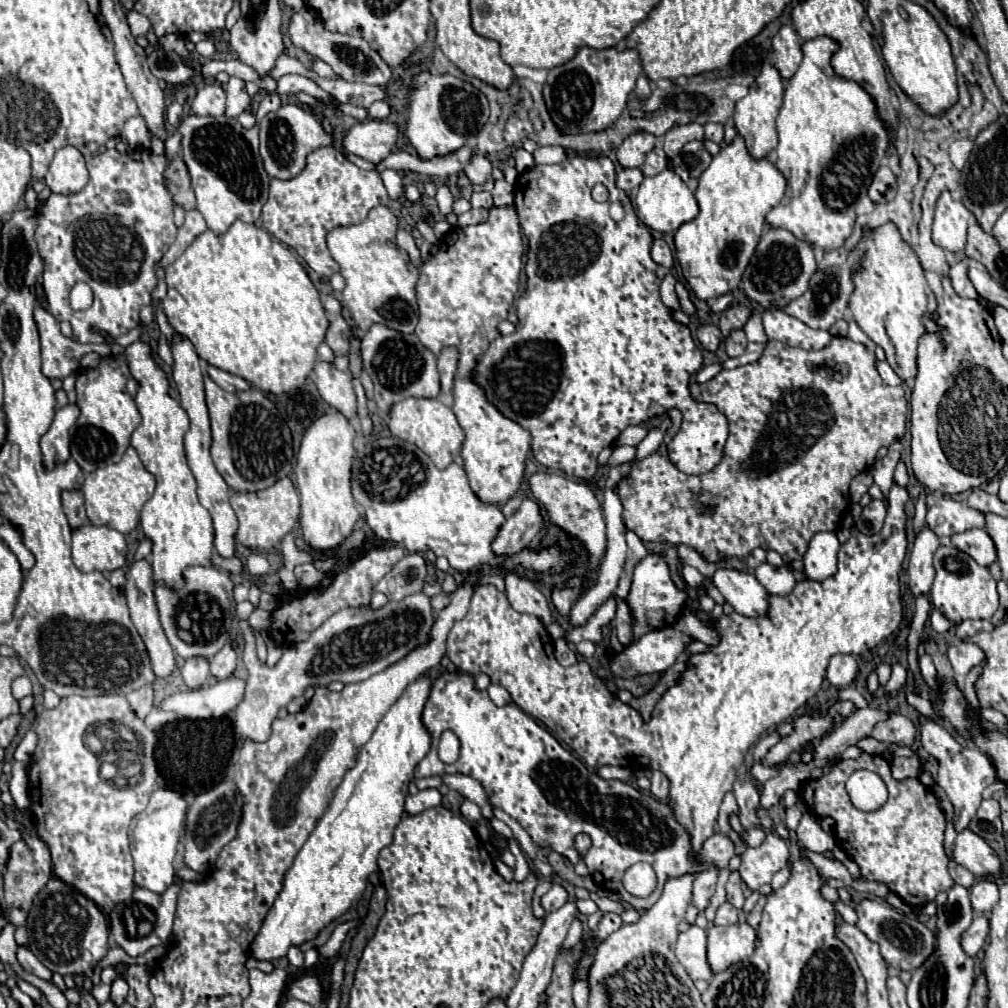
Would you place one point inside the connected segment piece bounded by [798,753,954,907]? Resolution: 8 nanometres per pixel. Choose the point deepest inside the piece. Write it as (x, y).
(901, 845)

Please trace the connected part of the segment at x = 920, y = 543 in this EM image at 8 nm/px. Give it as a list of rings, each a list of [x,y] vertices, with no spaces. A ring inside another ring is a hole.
[[[924,527],[914,541],[914,547],[908,557],[908,577],[910,577],[910,591],[914,597],[918,595],[928,595],[932,581],[934,581],[934,567],[932,567],[932,557],[934,551],[940,547],[938,537]]]

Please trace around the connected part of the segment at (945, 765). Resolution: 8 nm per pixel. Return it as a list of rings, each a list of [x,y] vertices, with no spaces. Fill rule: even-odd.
[[[920,717],[920,741],[922,747],[938,759],[938,777],[936,785],[942,787],[948,795],[948,799],[954,805],[954,815],[952,823],[956,831],[962,831],[968,827],[970,819],[976,815],[976,809],[980,807],[982,801],[982,791],[996,781],[996,769],[992,761],[978,751],[974,745],[972,747],[962,747],[946,729],[942,729],[932,717]]]

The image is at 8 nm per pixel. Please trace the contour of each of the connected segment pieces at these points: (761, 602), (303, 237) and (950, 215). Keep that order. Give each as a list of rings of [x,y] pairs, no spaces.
[[[720,569],[714,573],[712,583],[732,605],[732,609],[744,617],[756,617],[768,613],[768,591],[758,583],[752,573],[738,573],[734,569]]]
[[[320,147],[308,155],[308,163],[300,175],[290,181],[272,179],[270,199],[262,209],[262,223],[278,241],[292,247],[320,275],[330,277],[338,271],[326,247],[328,231],[360,223],[376,205],[388,205],[390,197],[378,171],[364,171],[334,147]]]
[[[944,191],[936,205],[934,227],[932,227],[932,241],[952,253],[958,253],[966,245],[966,229],[972,213]]]

